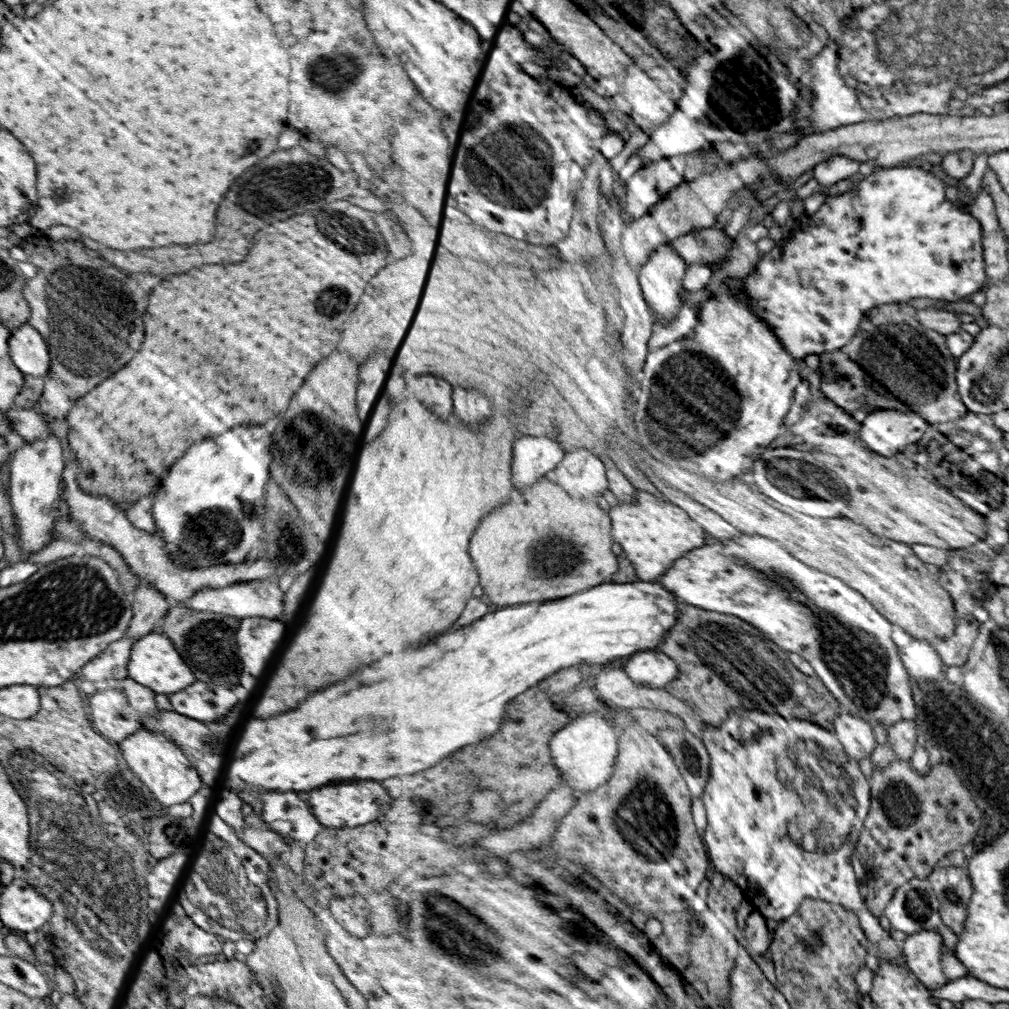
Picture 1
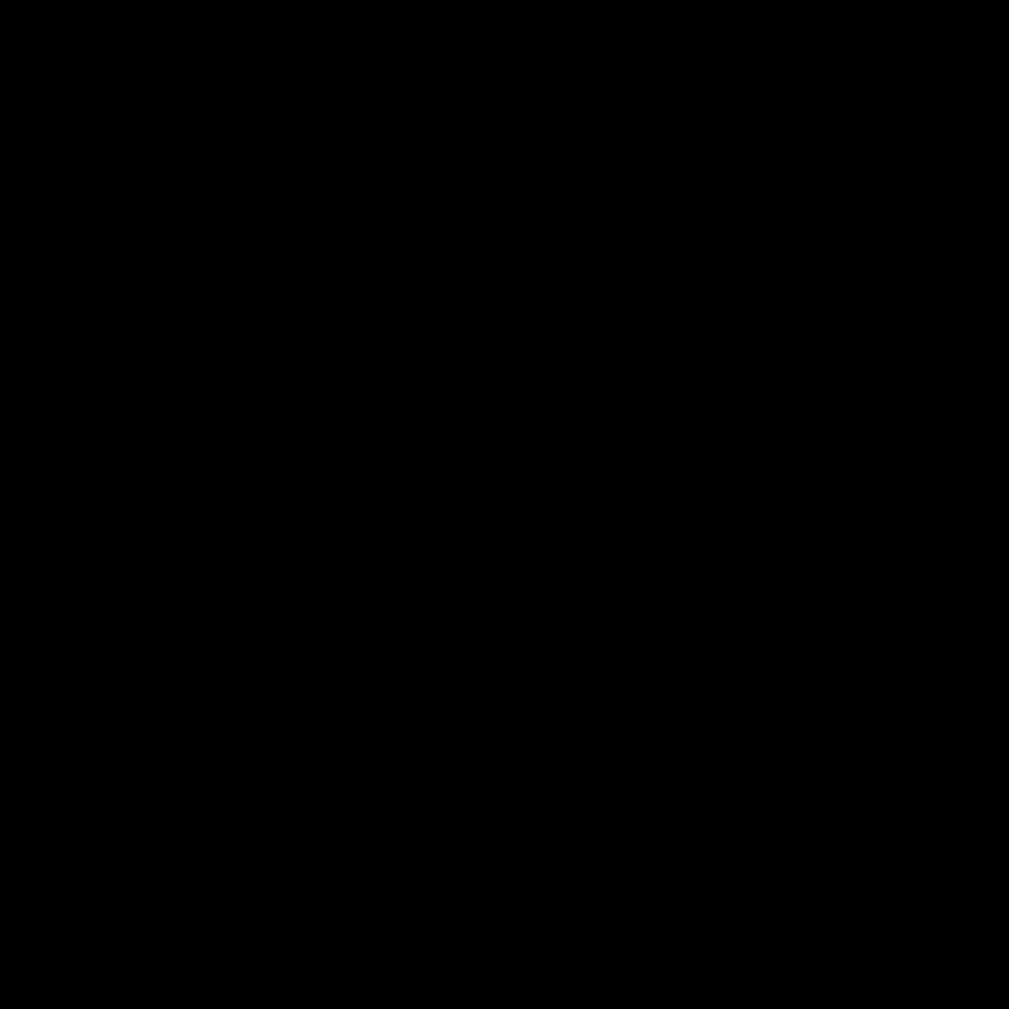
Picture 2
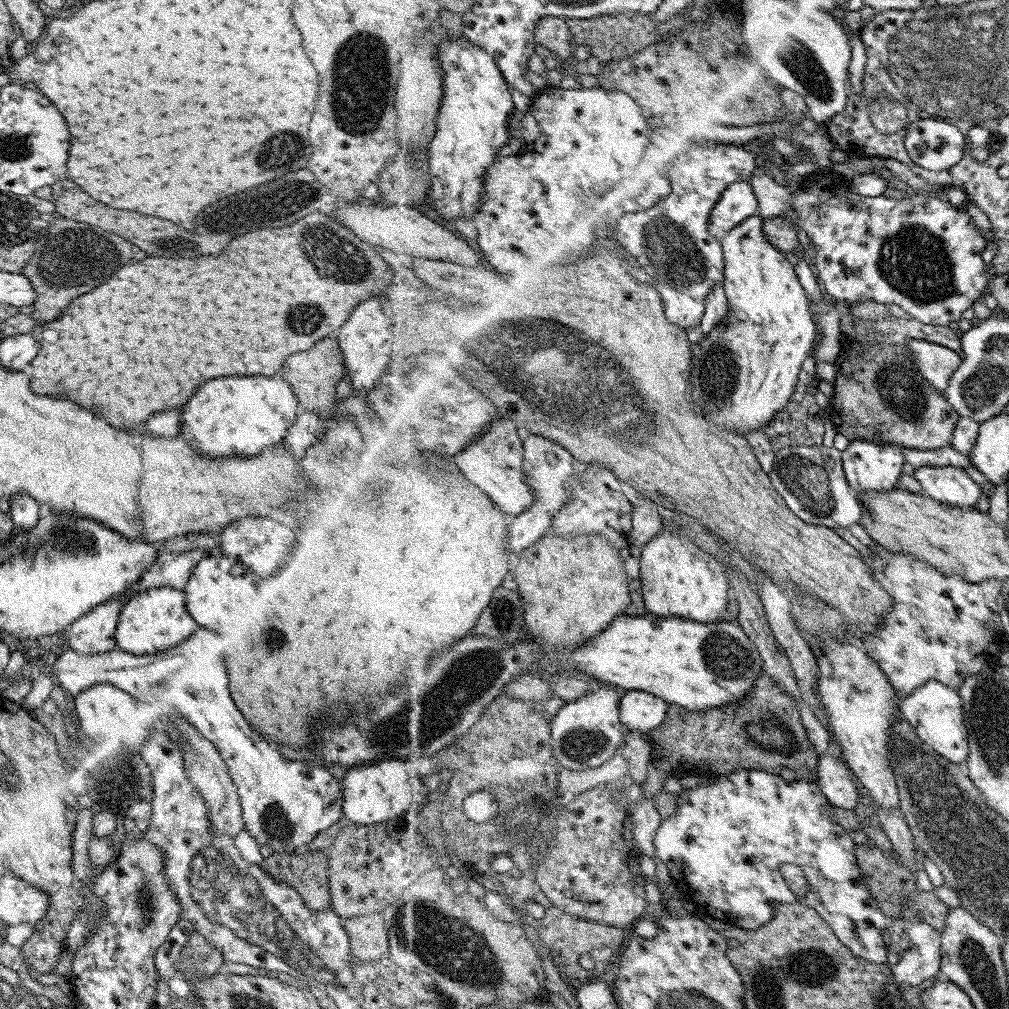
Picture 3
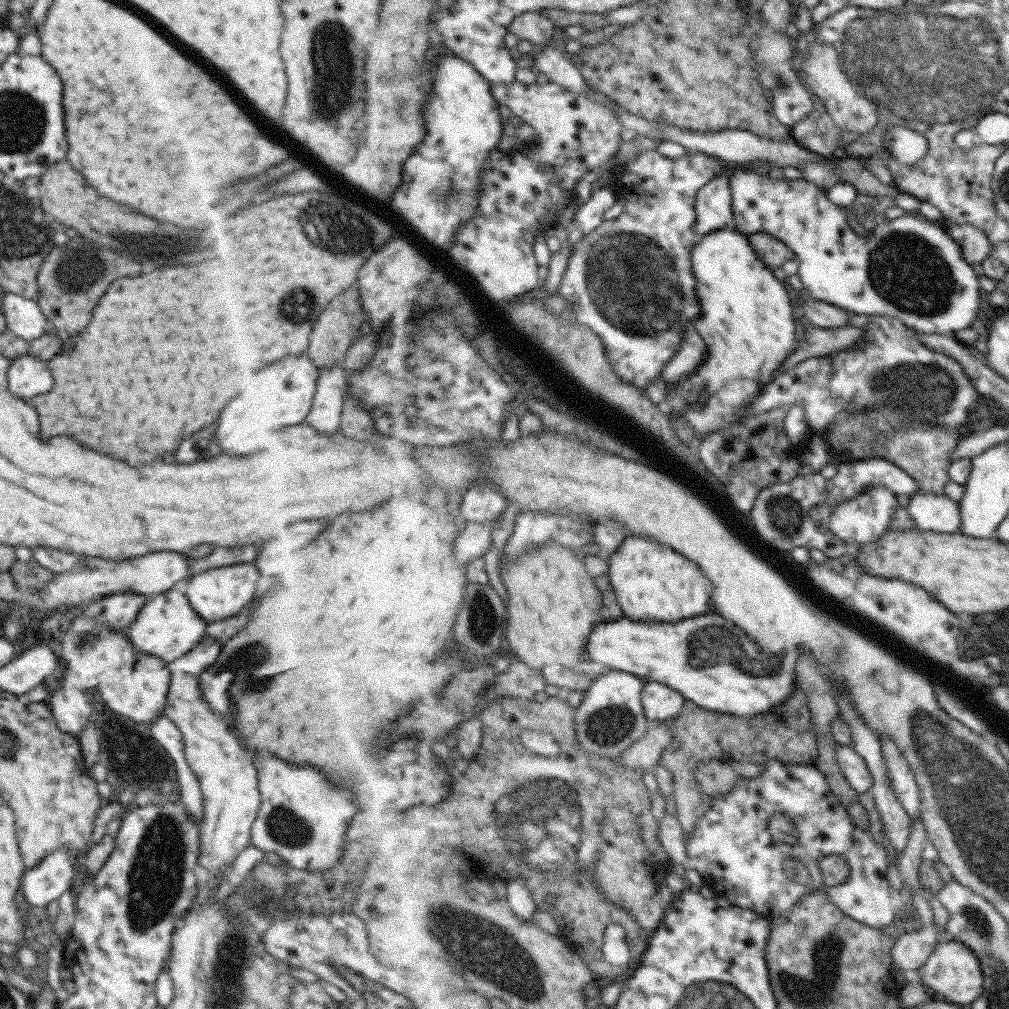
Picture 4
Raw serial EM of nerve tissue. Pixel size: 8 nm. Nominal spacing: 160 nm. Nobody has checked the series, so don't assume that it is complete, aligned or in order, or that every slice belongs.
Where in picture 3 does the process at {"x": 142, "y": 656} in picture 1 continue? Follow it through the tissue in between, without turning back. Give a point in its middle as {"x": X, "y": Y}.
{"x": 159, "y": 620}

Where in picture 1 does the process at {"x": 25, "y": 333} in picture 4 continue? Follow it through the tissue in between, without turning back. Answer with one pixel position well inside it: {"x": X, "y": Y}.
{"x": 29, "y": 350}

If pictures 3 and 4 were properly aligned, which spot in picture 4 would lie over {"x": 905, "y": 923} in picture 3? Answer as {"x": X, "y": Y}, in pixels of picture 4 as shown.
{"x": 910, "y": 889}

